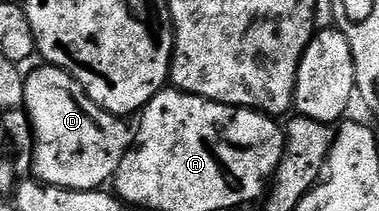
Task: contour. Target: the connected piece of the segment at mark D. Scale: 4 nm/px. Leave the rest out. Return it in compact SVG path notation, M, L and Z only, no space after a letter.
M51 63L41 66L41 69L34 70L26 77L22 85L22 105L32 120L33 143L30 156L36 160L36 169L40 172L37 174L49 185L64 185L67 189L94 189L103 186L103 181L107 177L109 180L116 172L117 153L121 148L117 114L109 113L94 99L90 99L90 95L66 70Z

